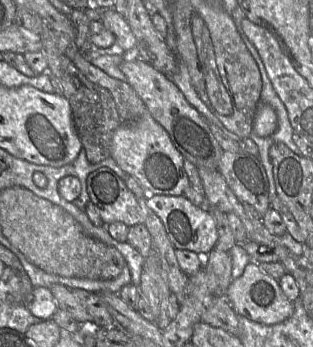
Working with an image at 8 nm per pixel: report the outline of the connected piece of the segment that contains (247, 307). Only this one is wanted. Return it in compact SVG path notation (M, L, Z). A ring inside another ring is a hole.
M256 262L247 264L243 274L230 283L225 297L238 315L265 325L282 323L294 312L293 302L283 293L279 280L265 273Z

